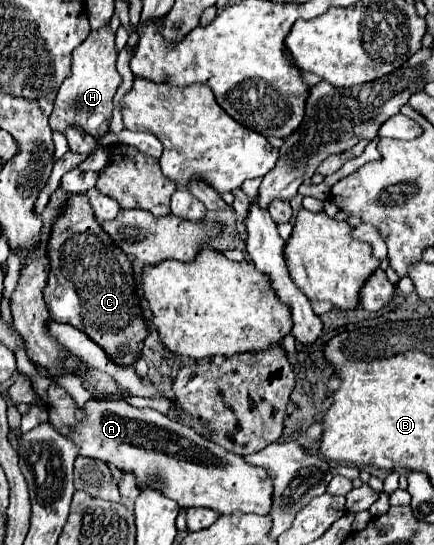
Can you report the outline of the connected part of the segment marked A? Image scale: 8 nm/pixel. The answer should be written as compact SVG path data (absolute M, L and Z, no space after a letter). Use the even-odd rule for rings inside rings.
M51 383L47 389L47 413L49 423L65 437L69 437L79 447L81 457L99 459L107 465L113 465L121 471L131 471L137 485L161 489L169 499L173 499L181 509L189 507L210 508L217 513L261 513L267 515L271 511L271 493L273 485L263 467L253 467L243 461L243 457L225 451L221 445L211 443L209 439L203 439L193 429L169 419L167 415L155 411L155 409L137 409L131 407L125 401L109 401L109 399L89 399L85 405L77 405L75 399L57 383ZM77 413L83 413L83 419L77 421Z

